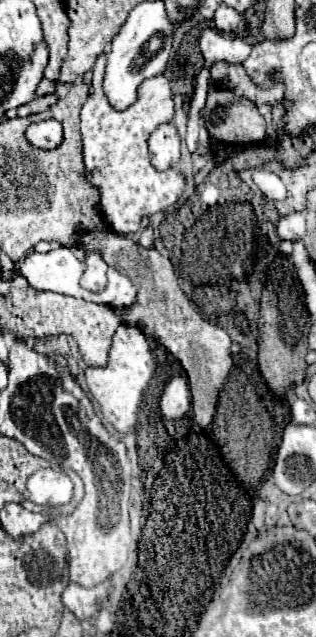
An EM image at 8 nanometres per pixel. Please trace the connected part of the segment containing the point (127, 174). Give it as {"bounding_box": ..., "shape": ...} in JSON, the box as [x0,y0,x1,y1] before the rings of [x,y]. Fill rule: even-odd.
{"bounding_box":[81,53,185,235],"shape":[[[103,53],[95,62],[91,94],[81,109],[81,131],[85,131],[83,155],[89,179],[101,193],[101,215],[113,231],[127,235],[139,229],[143,217],[155,215],[177,203],[185,183],[181,171],[177,169],[163,173],[157,171],[151,165],[147,153],[149,133],[153,133],[161,123],[173,121],[175,117],[174,96],[168,79],[164,75],[146,79],[138,87],[135,105],[125,111],[113,111],[103,92],[106,64],[107,56]]]}

